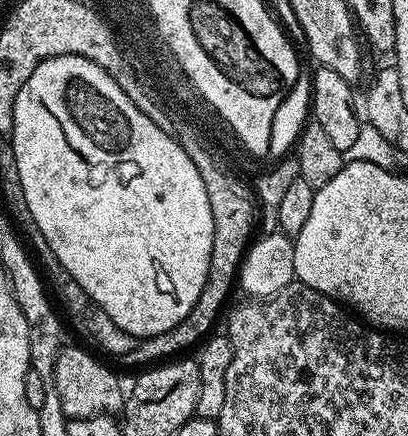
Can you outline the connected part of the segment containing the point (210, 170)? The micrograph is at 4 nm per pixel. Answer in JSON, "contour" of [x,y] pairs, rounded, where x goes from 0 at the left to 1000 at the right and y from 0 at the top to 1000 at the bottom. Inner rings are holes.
{"contour":[[[426,307],[431,328],[475,367],[475,385],[485,385],[485,404],[495,404],[495,422],[505,431],[505,452],[515,459],[515,486],[525,495],[525,560],[515,569],[515,615],[505,624],[505,651],[495,651],[495,679],[466,706],[466,716],[439,743],[417,761],[387,761],[387,771],[346,775],[336,782],[331,798],[309,817],[309,830],[333,844],[363,844],[395,826],[422,826],[449,814],[471,791],[478,796],[493,780],[512,773],[522,764],[520,745],[529,739],[529,727],[539,720],[539,709],[549,702],[549,690],[559,683],[569,656],[581,654],[588,626],[588,606],[598,596],[598,578],[620,553],[618,507],[630,507],[632,482],[623,470],[613,445],[588,445],[520,372],[510,372],[510,353],[461,317],[461,307]],[[480,784],[480,787],[478,787]],[[451,803],[451,805],[449,805]]]}

